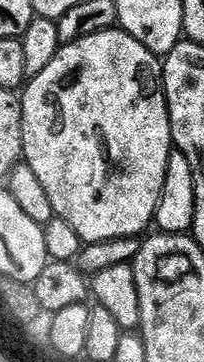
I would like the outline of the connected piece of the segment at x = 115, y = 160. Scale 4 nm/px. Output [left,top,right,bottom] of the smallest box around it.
[20,30,175,244]

